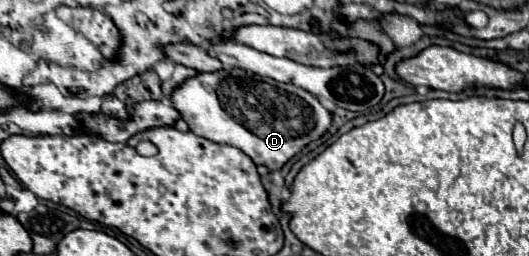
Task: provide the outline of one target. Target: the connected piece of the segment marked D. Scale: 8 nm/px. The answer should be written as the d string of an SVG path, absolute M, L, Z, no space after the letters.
M239 68L197 72L173 88L171 104L191 132L219 144L235 146L257 166L267 166L269 170L279 170L303 146L321 138L331 124L331 112L311 92L295 84L277 84L277 80Z

